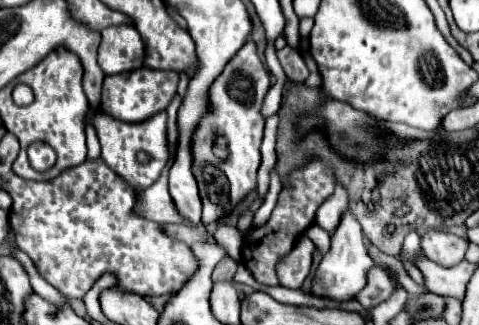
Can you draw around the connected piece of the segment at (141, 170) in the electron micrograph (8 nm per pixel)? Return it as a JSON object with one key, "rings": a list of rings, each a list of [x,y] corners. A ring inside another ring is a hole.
{"rings":[[[92,111],[90,113],[90,123],[94,125],[100,147],[102,147],[102,161],[116,173],[120,175],[134,191],[136,189],[146,189],[150,187],[162,173],[162,169],[170,161],[170,143],[168,143],[168,123],[166,123],[166,111],[154,113],[146,121],[140,123],[124,123],[120,119],[110,117],[104,111]],[[138,151],[148,151],[152,155],[152,161],[148,165],[140,165],[136,161]]]}

